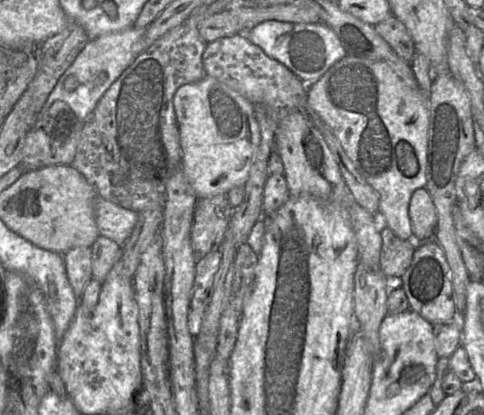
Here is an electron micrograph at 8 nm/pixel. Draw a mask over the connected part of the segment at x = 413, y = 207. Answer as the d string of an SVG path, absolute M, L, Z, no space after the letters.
M425 188L417 189L412 194L409 202L409 216L415 242L433 239L437 226L437 212Z

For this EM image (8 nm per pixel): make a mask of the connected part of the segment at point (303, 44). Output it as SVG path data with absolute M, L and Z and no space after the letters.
M267 20L256 25L245 35L268 57L289 68L307 85L317 82L331 66L347 55L338 35L323 22L290 23Z

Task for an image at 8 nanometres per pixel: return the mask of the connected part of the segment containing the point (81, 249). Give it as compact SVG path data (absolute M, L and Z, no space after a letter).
M78 246L62 254L68 280L76 299L81 299L92 277L91 247Z

